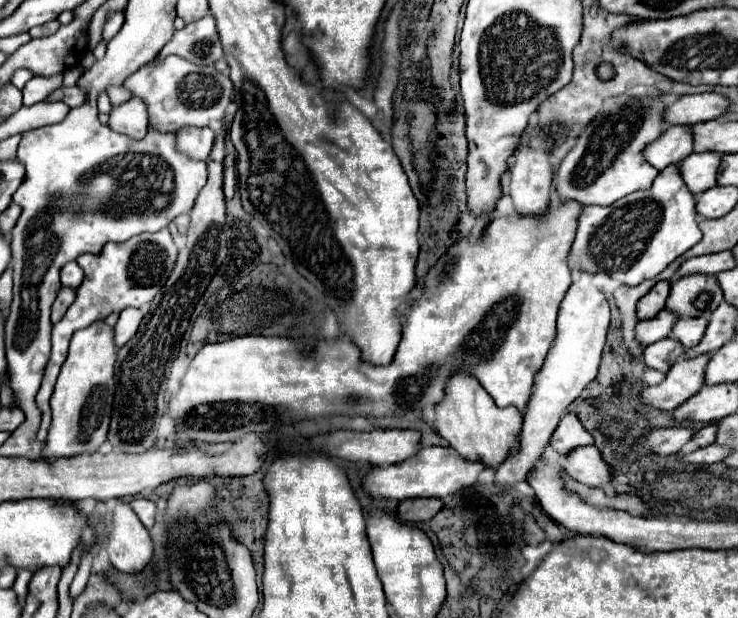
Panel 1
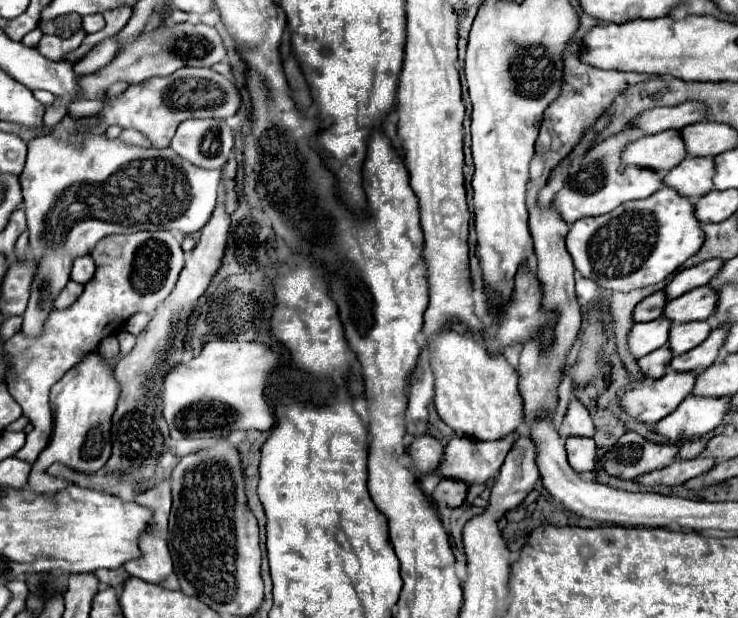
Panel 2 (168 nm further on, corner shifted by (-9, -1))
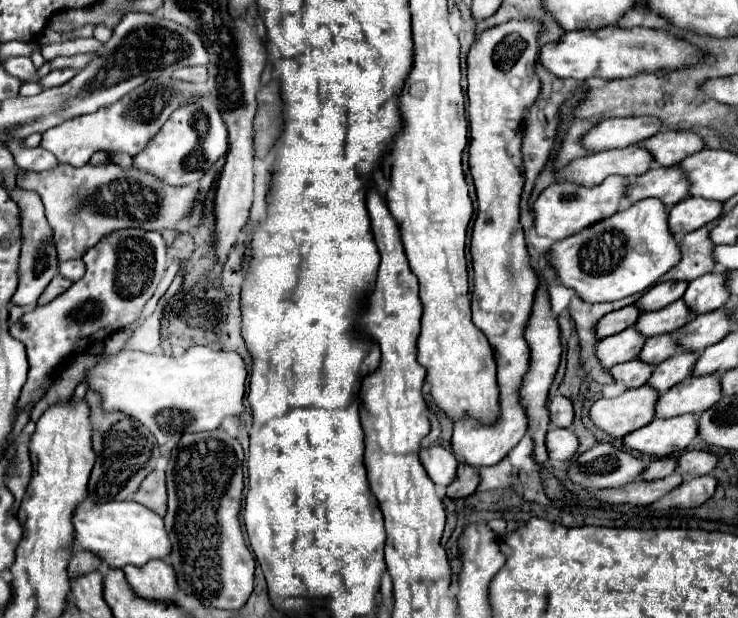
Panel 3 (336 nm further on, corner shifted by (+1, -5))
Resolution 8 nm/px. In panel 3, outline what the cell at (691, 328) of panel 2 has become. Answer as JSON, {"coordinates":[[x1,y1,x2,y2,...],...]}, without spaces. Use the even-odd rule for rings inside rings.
{"coordinates":[[664,334,664,336,656,336,656,338,648,338,644,342,644,348,638,354,638,360,646,362,646,364,660,364,666,358,676,354,676,346,672,346,672,336]]}

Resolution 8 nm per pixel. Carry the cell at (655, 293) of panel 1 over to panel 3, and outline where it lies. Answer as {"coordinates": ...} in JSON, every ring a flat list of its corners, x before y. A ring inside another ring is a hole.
{"coordinates":[[634,304,624,306,620,310,614,310,614,312,608,312,604,318,598,320,598,324,594,328,594,334,596,334,598,340,614,336,614,334,618,334,618,332,634,326,638,316,640,316,640,310,636,310]]}

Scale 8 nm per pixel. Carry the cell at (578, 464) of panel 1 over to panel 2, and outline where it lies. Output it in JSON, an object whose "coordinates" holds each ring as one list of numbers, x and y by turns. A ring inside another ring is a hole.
{"coordinates":[[568,438,566,452,568,462,576,472,596,470,596,442,592,438]]}

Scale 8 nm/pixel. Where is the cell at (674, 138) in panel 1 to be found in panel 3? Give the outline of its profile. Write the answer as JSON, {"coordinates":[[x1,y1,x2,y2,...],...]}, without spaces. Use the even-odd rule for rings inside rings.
{"coordinates":[[628,146,628,148,618,148,618,150,604,150,596,154,586,154,582,158,572,160,558,172,558,180,568,180,578,186,596,186,598,182,604,182,604,178,618,174,618,176,636,176,644,174,644,170,652,168,652,156,640,148,640,146]]}

